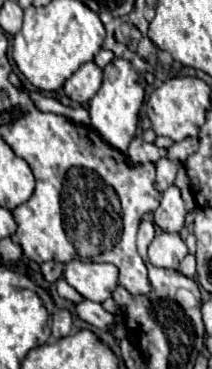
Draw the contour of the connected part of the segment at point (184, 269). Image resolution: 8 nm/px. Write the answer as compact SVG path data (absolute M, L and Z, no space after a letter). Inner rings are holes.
M188 253L188 255L182 259L178 271L184 273L186 277L194 277L194 275L196 275L196 257L194 257L192 253Z

